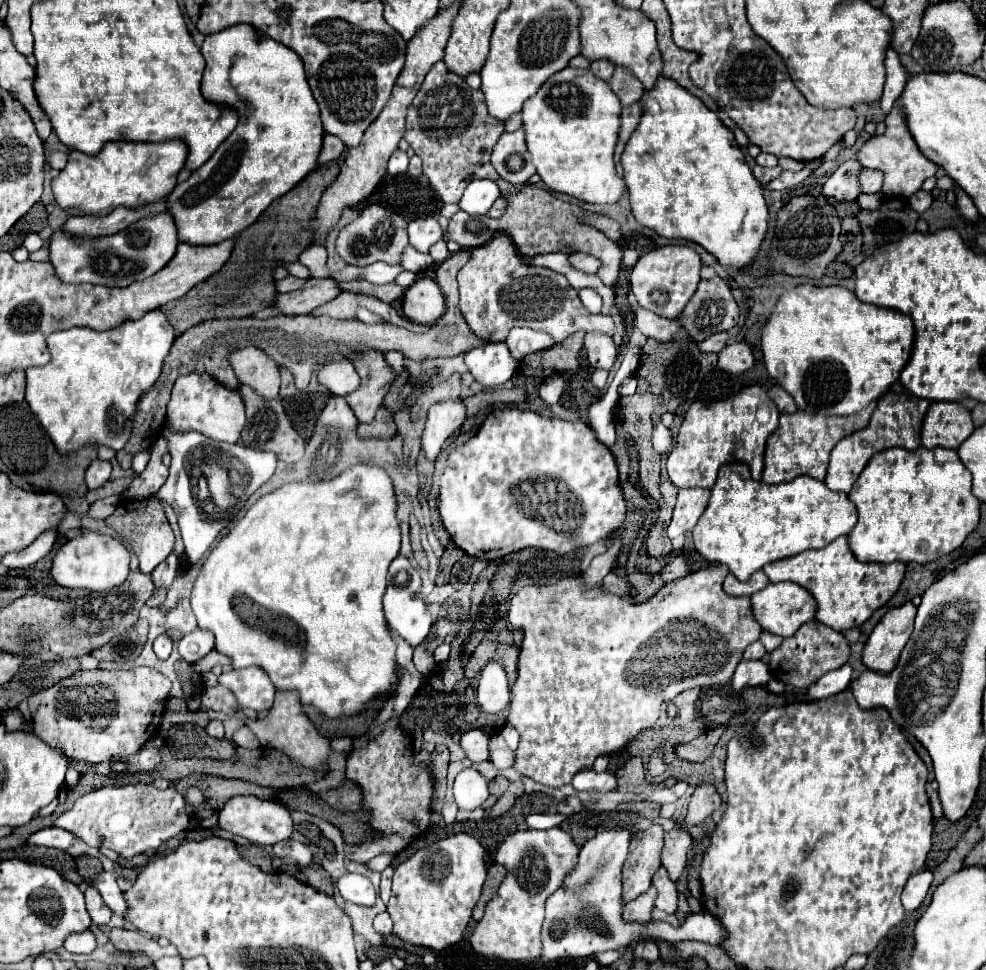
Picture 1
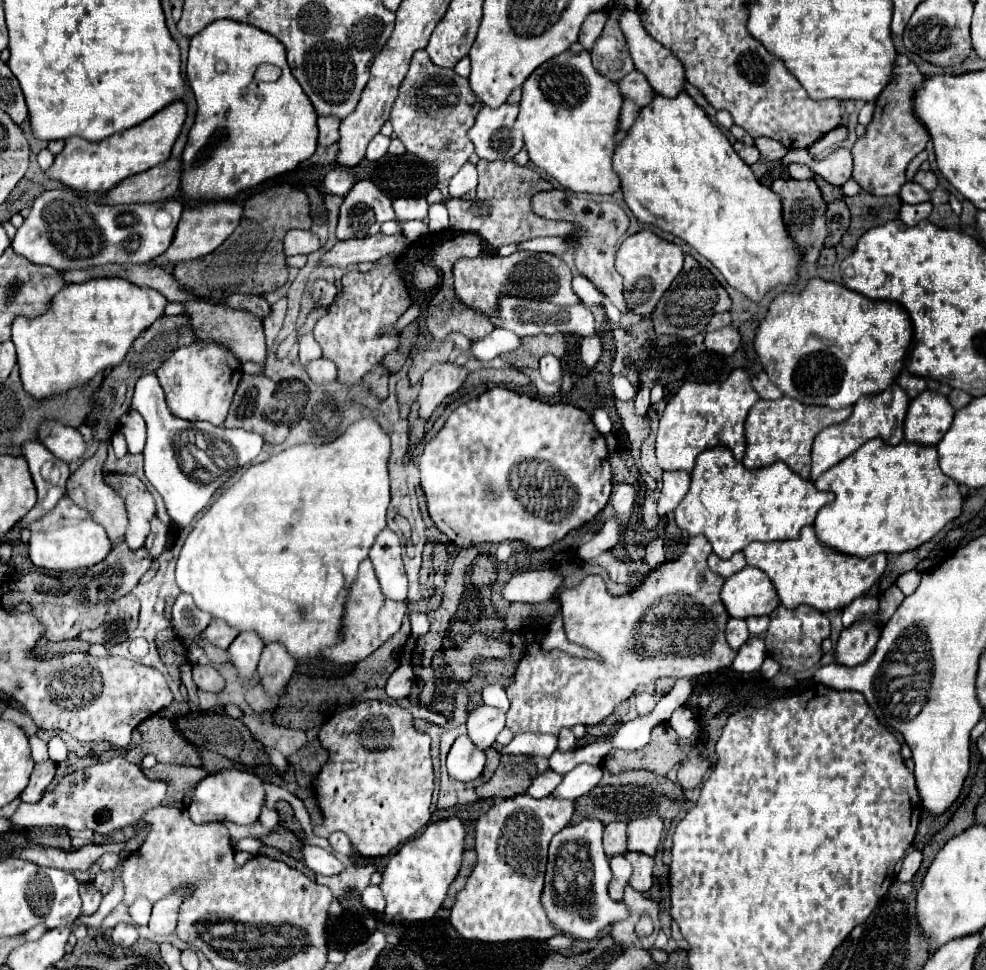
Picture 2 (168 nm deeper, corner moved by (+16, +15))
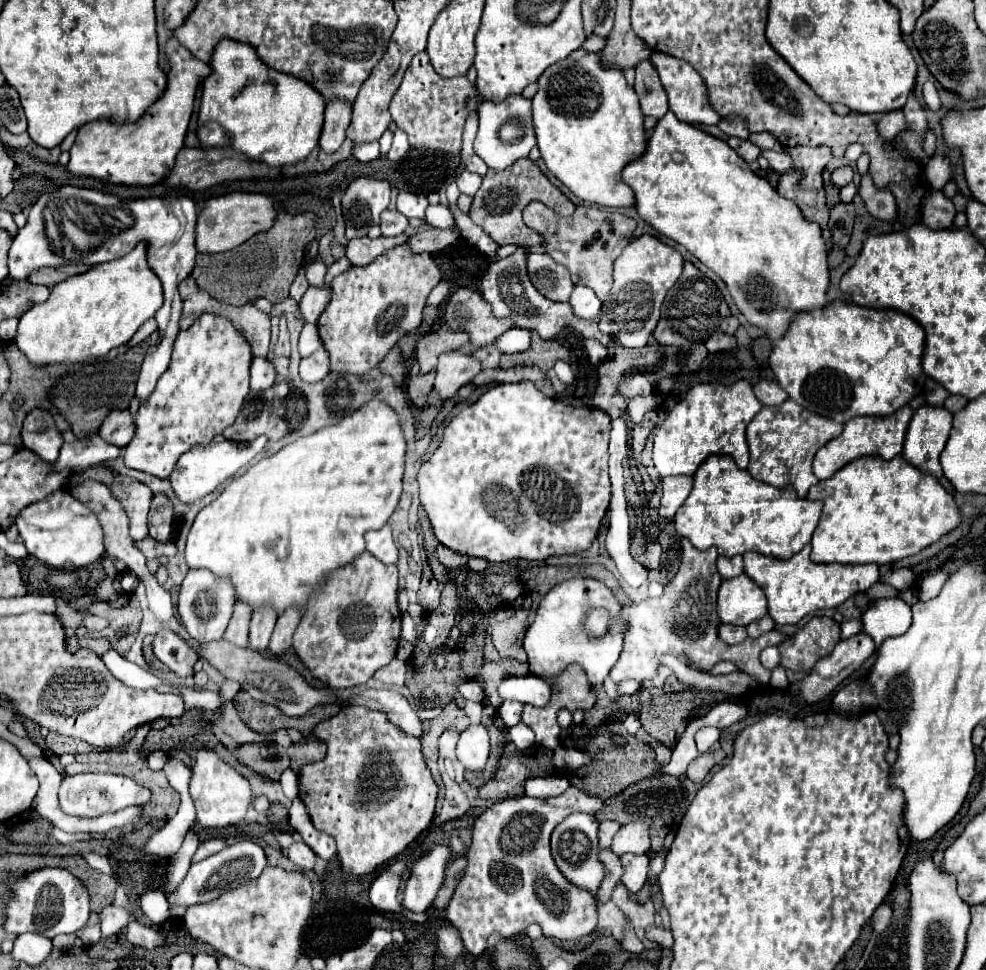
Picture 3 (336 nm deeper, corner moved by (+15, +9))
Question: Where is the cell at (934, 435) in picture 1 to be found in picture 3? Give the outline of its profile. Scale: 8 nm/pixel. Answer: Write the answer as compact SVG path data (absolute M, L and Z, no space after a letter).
M929 404L917 408L907 428L903 458L919 470L935 474L939 478L939 454L949 438L951 422L953 414L947 408L937 408Z

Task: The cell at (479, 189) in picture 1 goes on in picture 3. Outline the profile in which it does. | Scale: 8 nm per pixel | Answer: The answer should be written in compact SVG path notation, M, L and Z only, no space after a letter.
M463 172L459 178L457 178L457 186L463 194L469 194L469 196L475 196L475 192L479 190L481 186L481 176L479 174L473 174L473 172Z

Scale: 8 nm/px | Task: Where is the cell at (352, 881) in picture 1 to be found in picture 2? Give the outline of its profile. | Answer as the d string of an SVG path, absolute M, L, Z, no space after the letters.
M304 844L302 846L302 856L304 856L304 864L306 868L310 868L316 874L324 874L324 876L332 876L342 872L342 862L336 860L336 856L328 850L322 850L318 846L312 844Z

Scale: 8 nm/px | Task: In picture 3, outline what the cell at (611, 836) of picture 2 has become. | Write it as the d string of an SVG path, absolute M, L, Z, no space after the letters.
M601 822L599 824L599 844L601 848L611 848L611 842L615 838L615 834L619 832L621 824L617 822Z

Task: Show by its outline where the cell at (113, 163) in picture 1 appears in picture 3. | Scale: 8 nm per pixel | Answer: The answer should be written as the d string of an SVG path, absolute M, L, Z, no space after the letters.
M175 38L167 42L167 56L171 66L171 72L167 74L169 88L155 102L153 110L133 126L113 126L109 122L91 122L81 126L75 144L69 150L71 160L67 170L71 174L125 186L151 186L165 178L165 170L173 166L177 152L183 148L197 82L209 74L209 64L193 58Z

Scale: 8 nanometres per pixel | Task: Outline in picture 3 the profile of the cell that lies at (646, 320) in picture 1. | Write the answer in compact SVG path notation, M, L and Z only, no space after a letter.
M531 202L523 210L523 220L533 230L545 236L547 254L563 266L569 268L573 284L589 286L601 302L611 300L611 284L613 284L613 262L623 252L627 242L633 238L635 220L621 212L605 212L599 208L591 208L589 204L579 204L575 212L565 218L547 208L541 202Z

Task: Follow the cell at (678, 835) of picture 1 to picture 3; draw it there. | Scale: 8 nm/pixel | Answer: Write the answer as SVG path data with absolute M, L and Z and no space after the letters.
M631 822L621 826L617 832L617 838L613 840L611 850L617 856L623 856L627 852L633 854L649 854L651 852L651 830L643 822Z

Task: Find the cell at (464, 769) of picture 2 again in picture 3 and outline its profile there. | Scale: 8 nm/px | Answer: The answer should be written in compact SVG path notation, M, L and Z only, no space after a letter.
M483 724L469 726L457 742L457 760L465 770L481 772L489 758L489 736Z

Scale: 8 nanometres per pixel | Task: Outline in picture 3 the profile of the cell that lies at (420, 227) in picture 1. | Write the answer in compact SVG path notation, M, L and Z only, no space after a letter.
M399 192L397 210L407 218L423 218L425 210L427 210L427 198L421 196L421 194Z

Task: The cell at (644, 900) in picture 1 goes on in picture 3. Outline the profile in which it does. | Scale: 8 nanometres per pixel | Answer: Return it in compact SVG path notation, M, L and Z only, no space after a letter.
M601 850L601 852L599 852L599 858L601 858L601 862L603 862L605 868L607 868L607 876L605 876L605 880L603 880L601 888L599 888L597 900L599 900L601 904L605 904L605 902L611 900L611 894L613 894L615 886L621 882L623 864L621 864L619 856L613 854L611 850Z

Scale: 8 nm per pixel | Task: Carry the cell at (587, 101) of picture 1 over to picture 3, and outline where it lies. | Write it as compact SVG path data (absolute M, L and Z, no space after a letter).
M577 50L569 58L555 62L537 80L539 90L533 96L533 128L541 160L547 170L557 176L577 198L589 204L607 208L629 208L635 202L633 190L621 182L621 170L627 162L637 158L645 150L643 114L639 98L633 88L627 86L623 72L599 66L599 54Z

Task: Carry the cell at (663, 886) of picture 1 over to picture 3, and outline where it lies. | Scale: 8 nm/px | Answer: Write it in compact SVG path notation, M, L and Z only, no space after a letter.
M625 854L621 856L621 862L625 866L625 874L621 882L629 888L629 892L639 892L643 884L647 882L647 870L649 870L649 856L647 854Z

